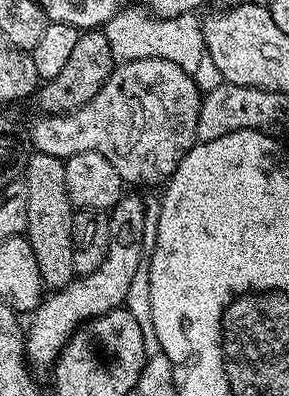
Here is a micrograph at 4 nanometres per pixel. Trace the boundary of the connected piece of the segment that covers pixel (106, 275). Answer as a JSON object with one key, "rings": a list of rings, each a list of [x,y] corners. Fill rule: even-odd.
{"rings":[[[131,193],[124,194],[107,215],[109,221],[109,249],[105,249],[105,261],[88,275],[76,277],[68,287],[48,294],[30,316],[31,327],[26,328],[27,361],[36,372],[54,368],[65,345],[73,333],[83,324],[110,311],[122,308],[129,297],[129,288],[137,269],[145,265],[143,238],[149,235],[147,207]]]}

